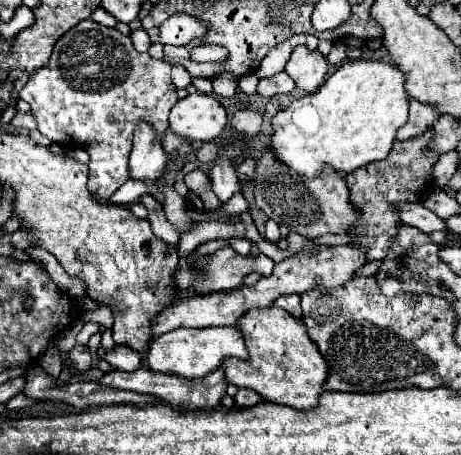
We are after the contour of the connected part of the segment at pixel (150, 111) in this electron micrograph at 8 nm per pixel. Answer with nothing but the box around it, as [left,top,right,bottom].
[18,19,178,203]

